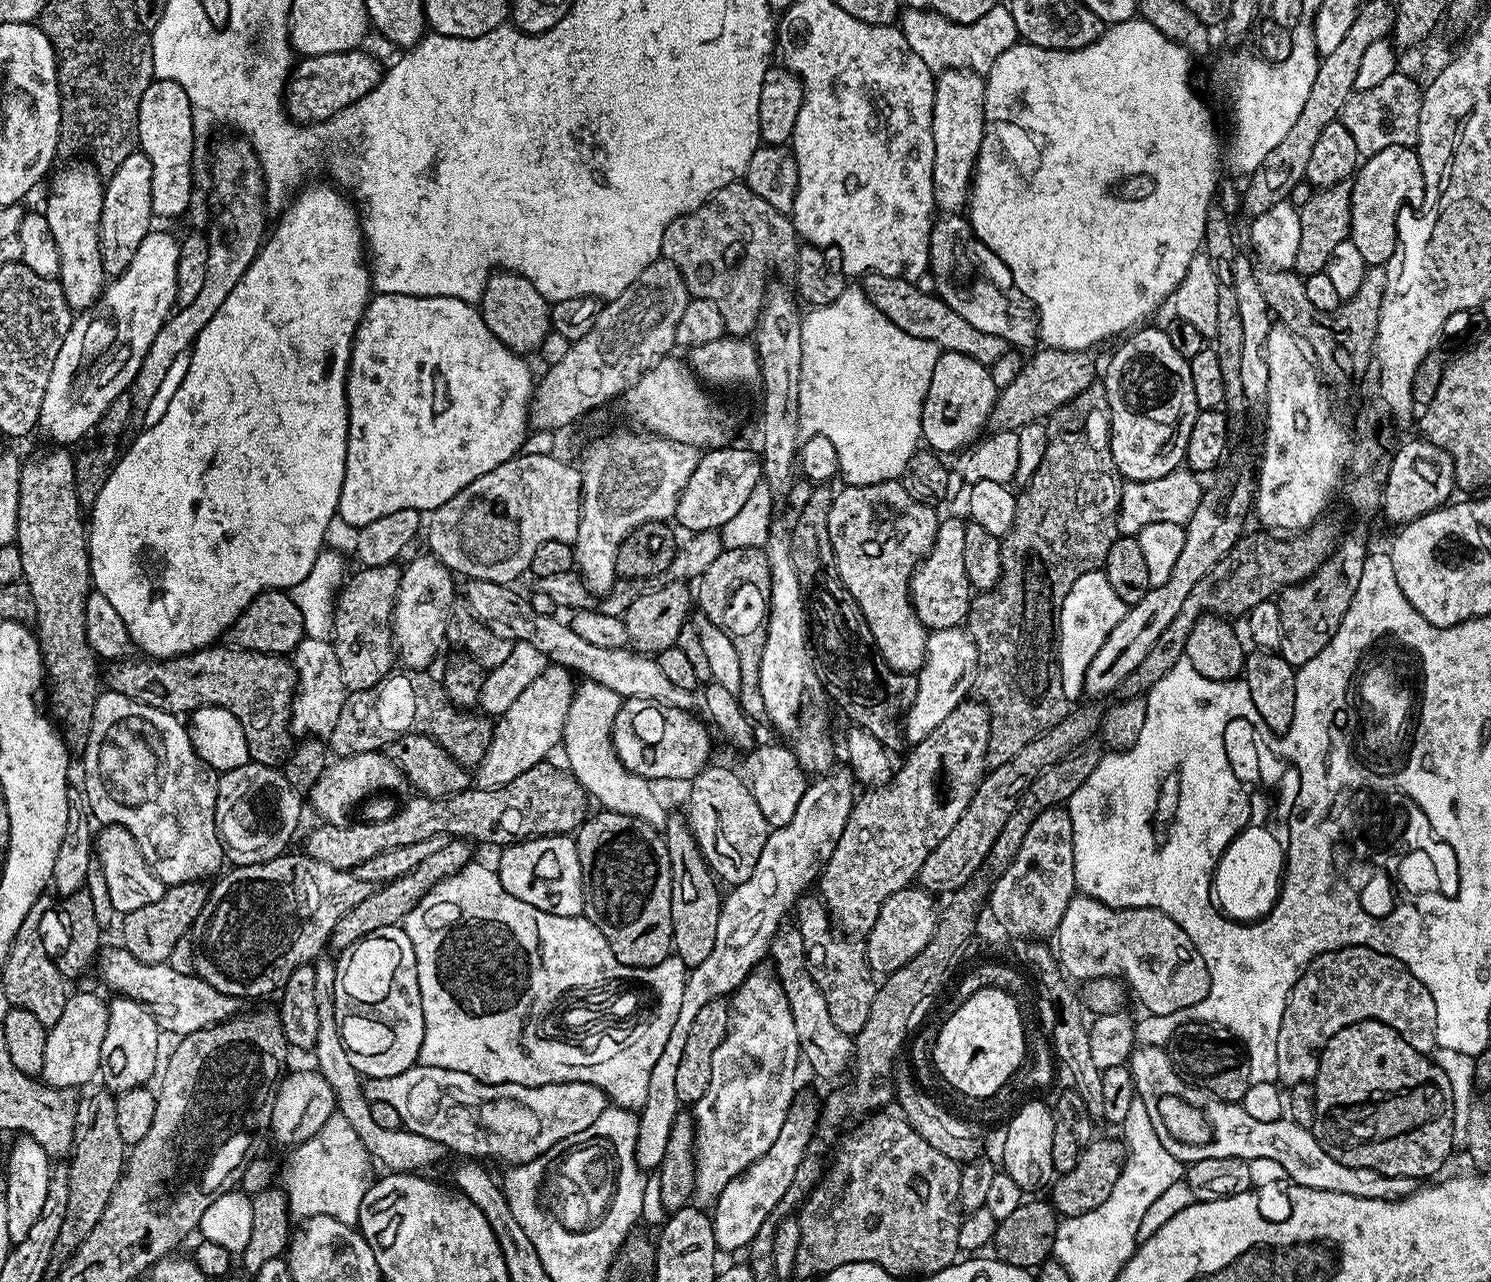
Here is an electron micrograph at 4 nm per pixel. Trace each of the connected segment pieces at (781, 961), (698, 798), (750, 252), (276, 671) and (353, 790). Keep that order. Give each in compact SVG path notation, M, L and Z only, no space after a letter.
M792 922L780 925L779 931L771 942L770 960L776 963L775 975L784 986L784 993L794 1014L794 1022L798 1030L801 1057L820 1076L832 1080L849 1071L853 1063L854 1040L851 1035L843 1033L834 1026L833 1019L827 1009L826 998L820 992L818 985L812 980L812 974L806 951L806 941L802 938L800 928Z
M715 766L703 768L697 776L693 776L690 787L692 789L688 792L686 819L692 827L692 833L706 858L706 862L725 885L728 883L728 886L736 887L742 882L746 882L747 878L754 874L754 869L758 864L758 859L761 858L762 848L766 844L766 838L770 831L765 815L759 809L751 787L741 775L740 777L735 776L730 769L715 768Z
M743 182L722 186L698 210L685 216L676 216L666 234L662 234L663 259L674 262L688 287L689 297L709 300L718 306L722 313L725 333L733 337L751 337L760 317L761 305L764 303L765 289L770 284L768 271L775 264L795 261L798 247L796 227L785 213L774 210L770 202L758 198L754 190Z
M209 646L199 649L189 655L179 658L168 658L161 662L156 658L125 658L119 662L112 662L107 665L108 669L103 669L102 676L106 681L107 687L111 691L118 694L126 694L126 698L134 698L134 702L142 702L142 706L154 706L158 710L162 710L171 716L183 717L185 714L191 714L201 707L202 702L208 706L225 708L230 710L230 714L234 714L234 718L238 718L238 722L242 726L242 734L246 734L246 746L248 747L248 758L251 763L265 764L271 768L283 765L284 761L290 755L290 743L288 744L288 736L290 737L290 721L292 719L292 698L296 695L296 669L292 667L291 659L284 656L272 656L269 652L247 652L244 648L235 646L227 646L228 648L220 648L221 646Z
M383 751L367 752L345 756L335 761L336 765L325 767L324 773L313 786L310 799L312 808L321 821L330 824L345 823L344 808L352 808L359 800L372 796L375 792L392 792L395 788L405 787L406 781L400 767Z

